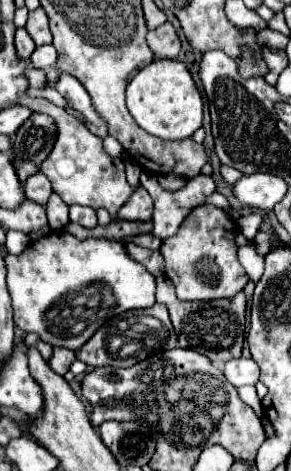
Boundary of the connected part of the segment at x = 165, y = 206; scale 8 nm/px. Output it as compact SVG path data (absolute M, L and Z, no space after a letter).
M145 169L141 171L139 183L141 183L141 187L147 189L147 193L155 201L151 233L161 241L175 235L179 231L181 223L187 219L187 215L217 191L217 183L215 183L213 175L203 175L203 173L189 179L185 183L185 187L181 187L177 191L165 191L159 185L157 175L153 175L151 171L145 171Z

